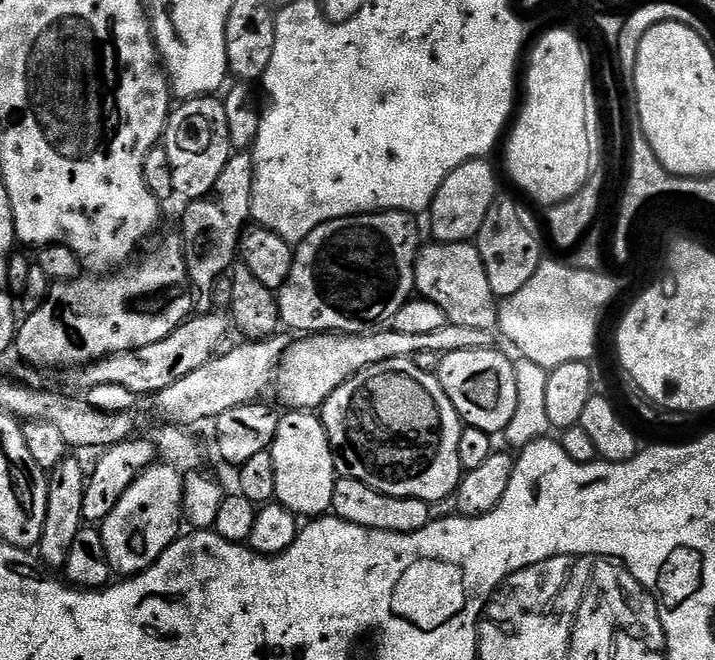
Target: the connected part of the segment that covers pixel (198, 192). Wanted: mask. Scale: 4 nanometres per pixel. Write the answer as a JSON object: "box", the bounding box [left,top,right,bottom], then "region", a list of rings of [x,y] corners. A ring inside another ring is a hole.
{"box":[162,95,234,201],"region":[[[215,95],[195,96],[192,100],[177,103],[169,111],[162,147],[170,157],[172,191],[177,197],[184,196],[183,199],[189,201],[210,194],[210,190],[214,190],[214,182],[218,182],[218,174],[222,174],[222,166],[226,166],[234,151],[230,142],[230,126],[226,126],[223,99]]]}

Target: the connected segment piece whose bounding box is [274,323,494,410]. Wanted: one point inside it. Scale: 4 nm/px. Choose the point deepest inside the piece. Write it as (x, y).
(313, 366)

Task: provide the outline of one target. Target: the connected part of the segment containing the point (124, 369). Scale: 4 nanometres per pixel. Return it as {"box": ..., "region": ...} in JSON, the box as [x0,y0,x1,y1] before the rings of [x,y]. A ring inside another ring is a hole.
{"box":[75,311,230,398],"region":[[[211,311],[205,316],[193,315],[183,324],[179,324],[169,336],[162,338],[162,342],[154,342],[154,346],[142,346],[138,350],[119,352],[75,369],[77,386],[81,390],[96,386],[123,386],[138,398],[148,395],[151,397],[155,393],[174,386],[178,378],[186,378],[190,370],[198,370],[198,366],[202,366],[217,355],[221,347],[219,344],[223,342],[228,328],[230,332],[229,317],[219,311]]]}

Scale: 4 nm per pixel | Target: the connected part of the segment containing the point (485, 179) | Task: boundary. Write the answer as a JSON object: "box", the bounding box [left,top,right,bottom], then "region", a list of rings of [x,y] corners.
{"box":[430,159,498,244],"region":[[[487,159],[467,160],[446,178],[446,182],[442,182],[442,186],[438,186],[438,194],[432,199],[430,209],[433,241],[442,244],[475,241],[478,230],[482,230],[482,222],[486,222],[490,206],[498,199],[496,172],[488,163]]]}

